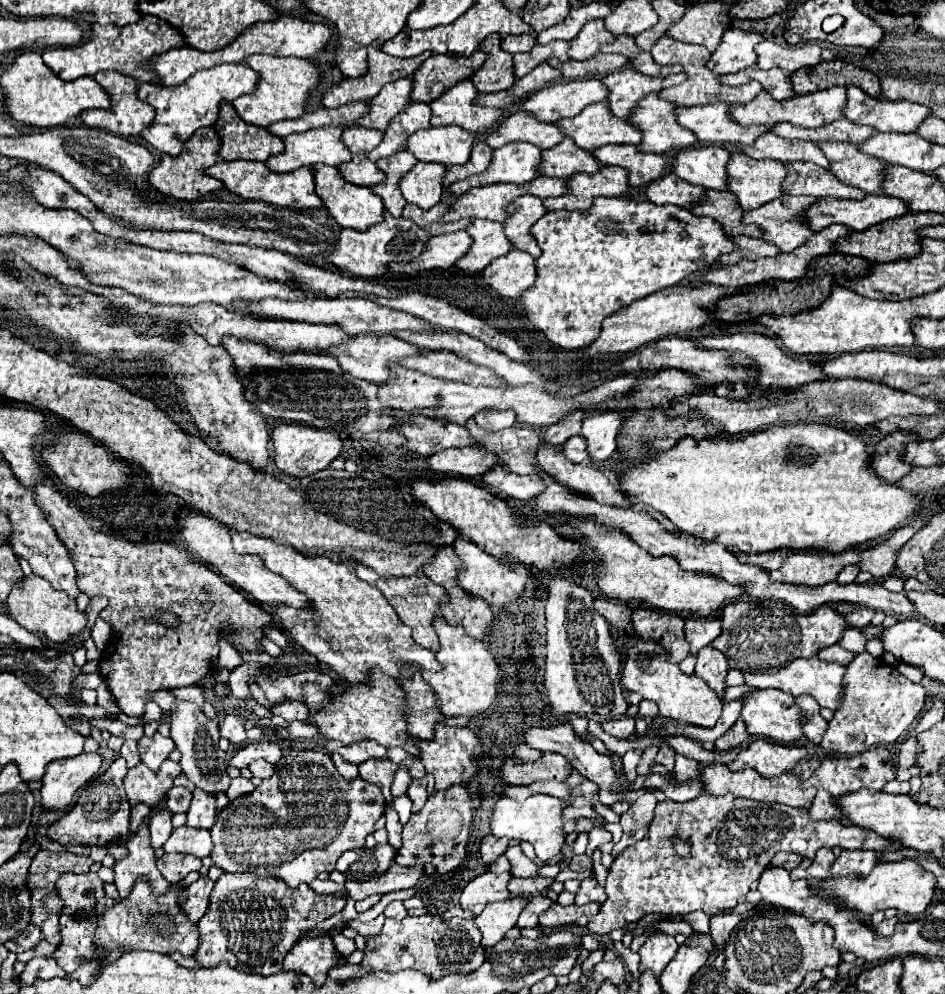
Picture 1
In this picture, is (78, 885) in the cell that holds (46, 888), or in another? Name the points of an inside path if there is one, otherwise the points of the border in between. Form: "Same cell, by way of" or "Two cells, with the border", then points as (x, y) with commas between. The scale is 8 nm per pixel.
Two cells, with the border (56, 947), (62, 941), (59, 919), (63, 908), (62, 899), (56, 888), (56, 882), (63, 875), (69, 873), (86, 875), (90, 871)

